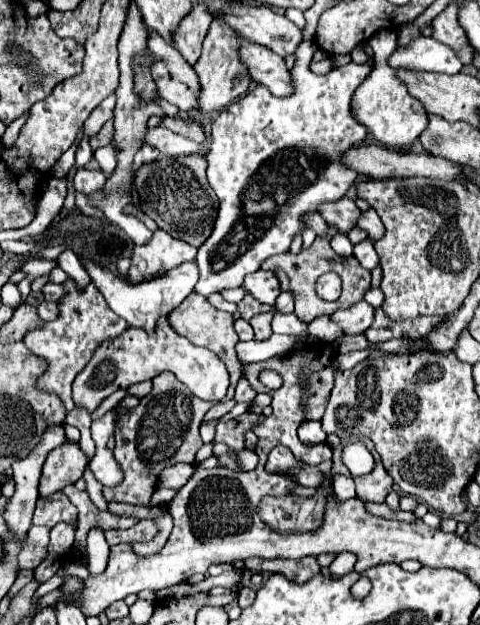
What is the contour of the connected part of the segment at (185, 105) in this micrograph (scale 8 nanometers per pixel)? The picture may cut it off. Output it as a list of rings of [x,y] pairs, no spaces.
[[[155,30],[149,32],[147,50],[151,50],[151,58],[155,58],[155,66],[151,66],[151,76],[155,78],[159,96],[183,112],[195,110],[199,80],[189,62],[159,34],[155,34]]]

